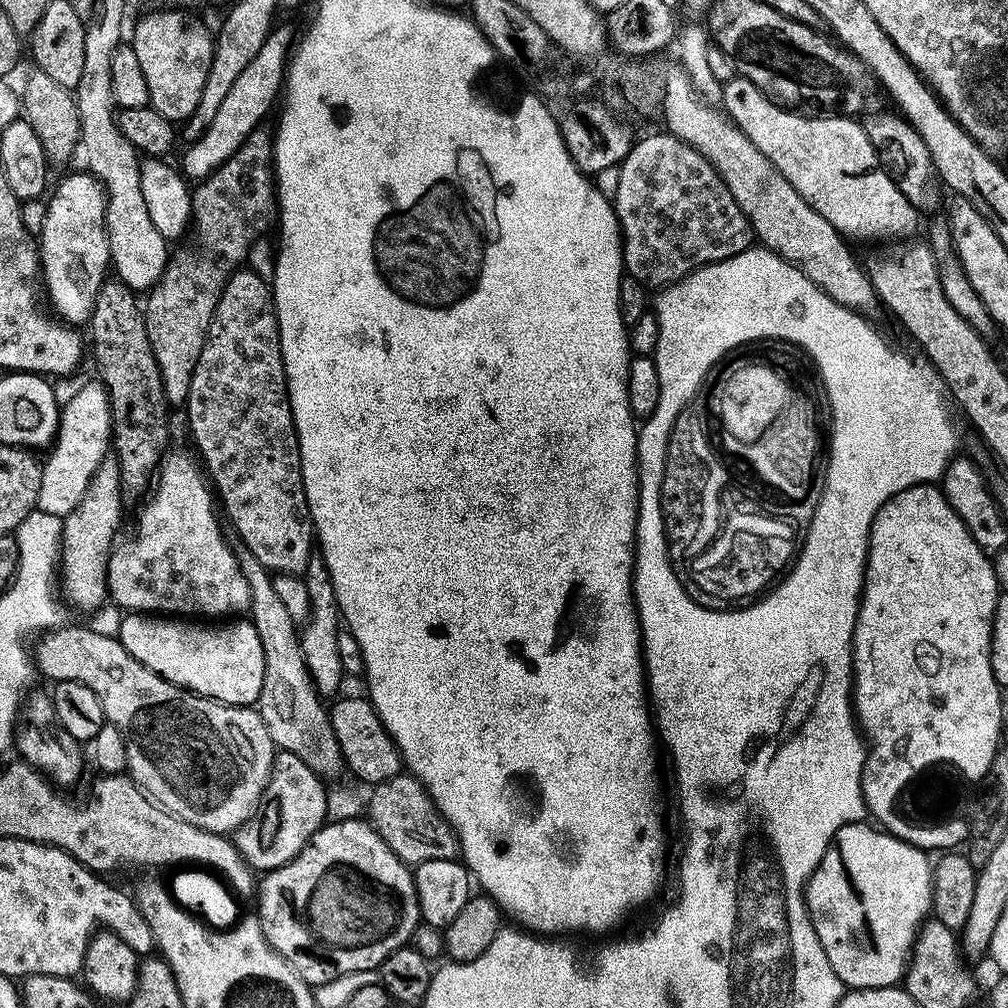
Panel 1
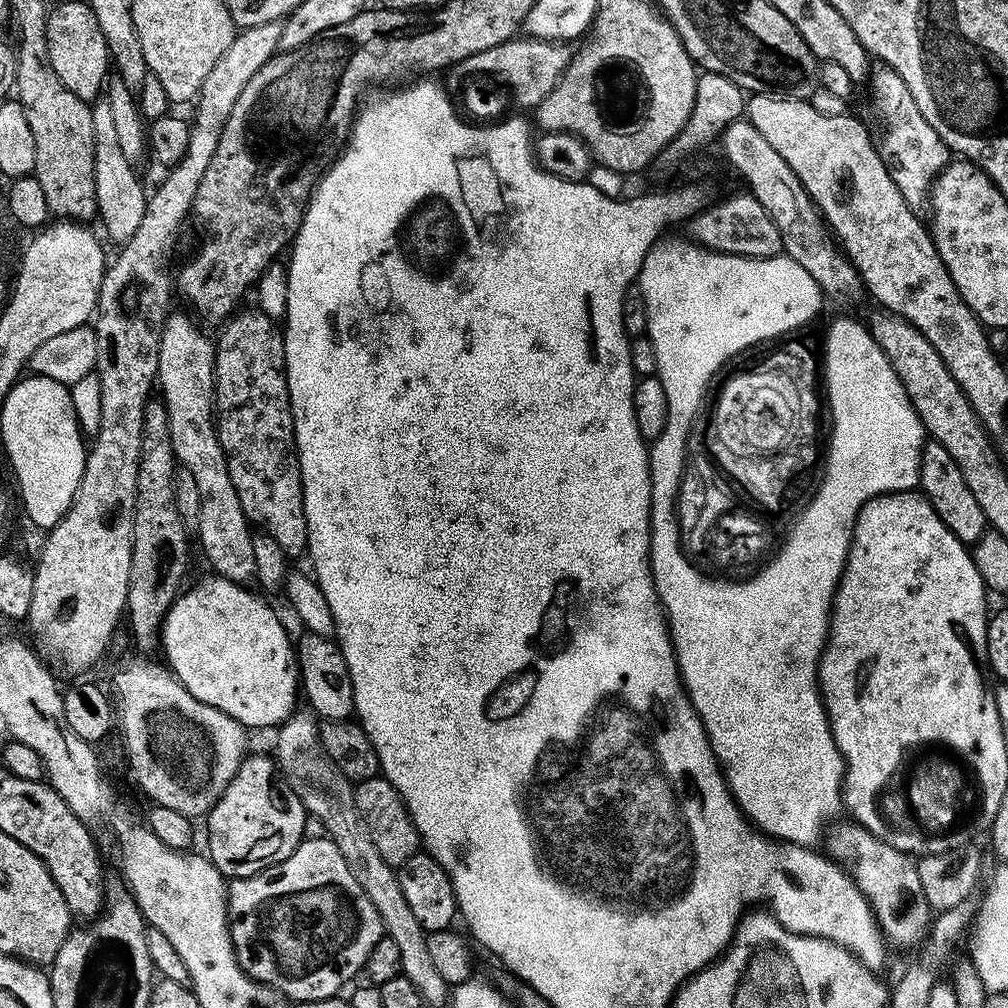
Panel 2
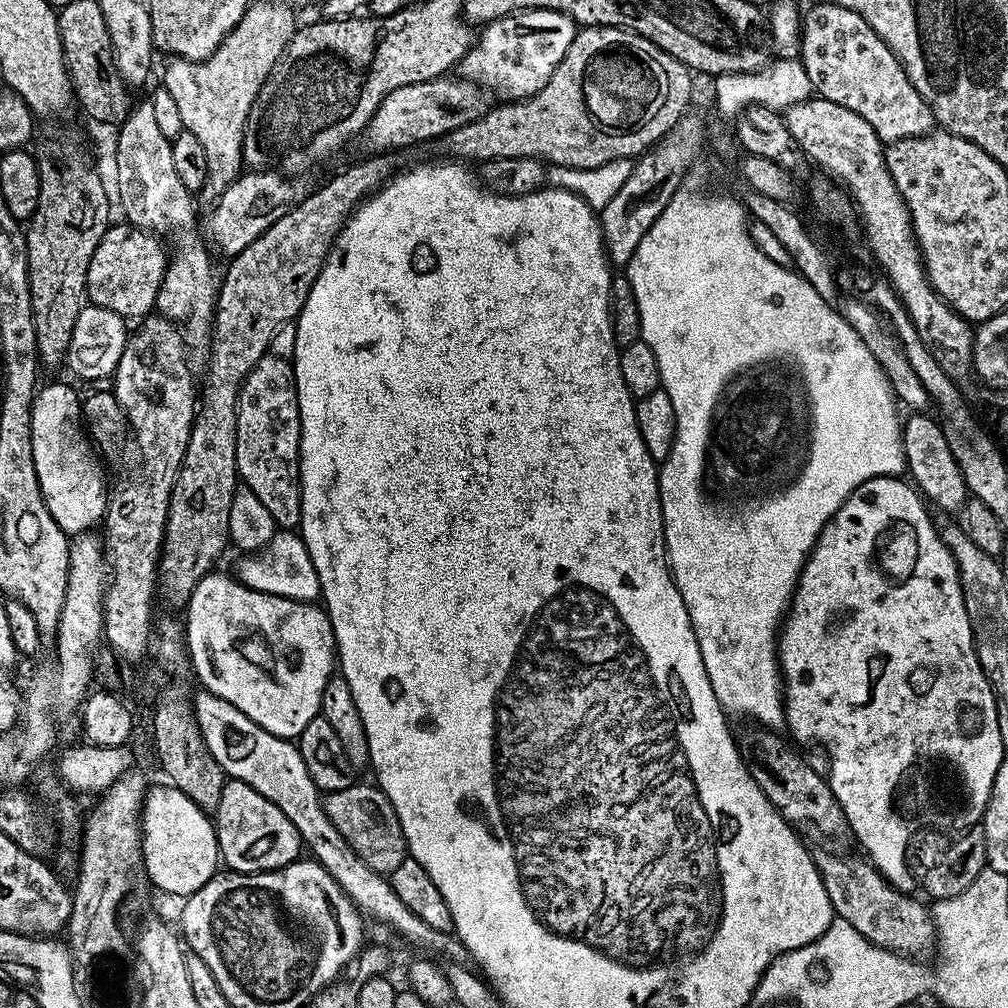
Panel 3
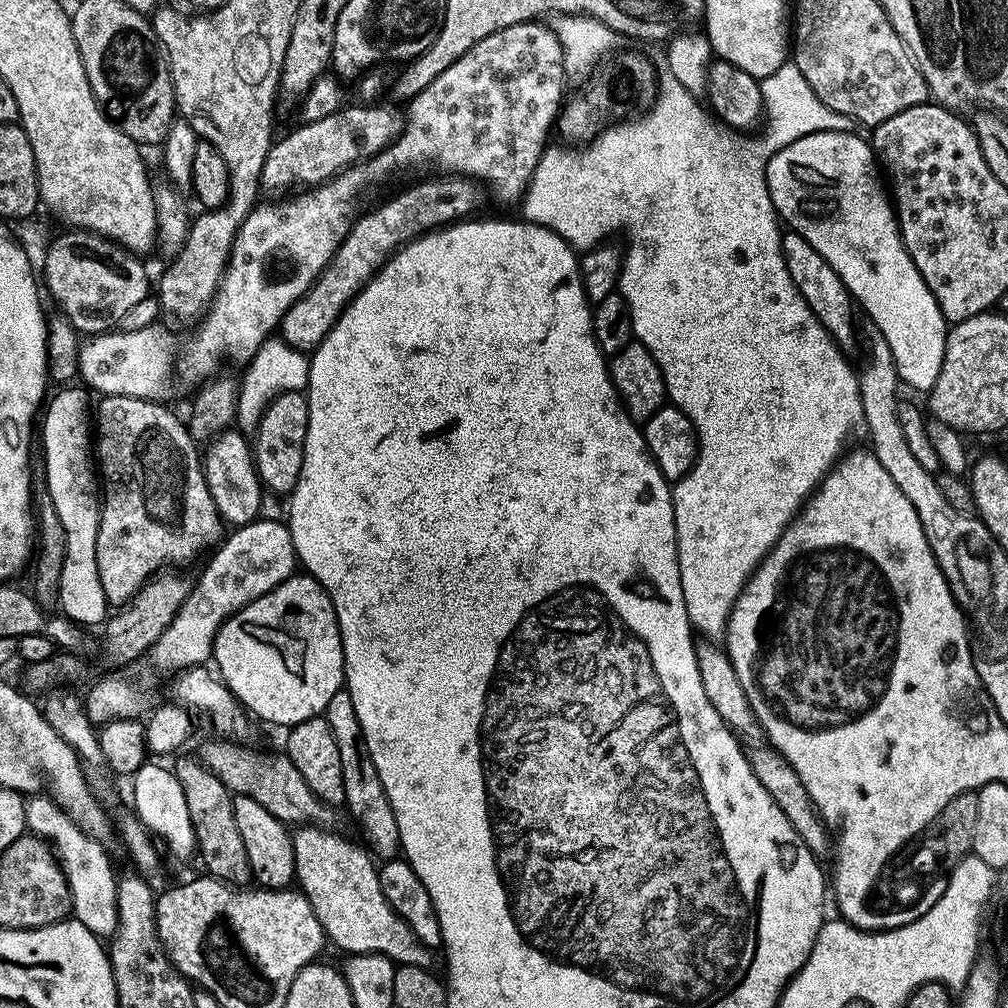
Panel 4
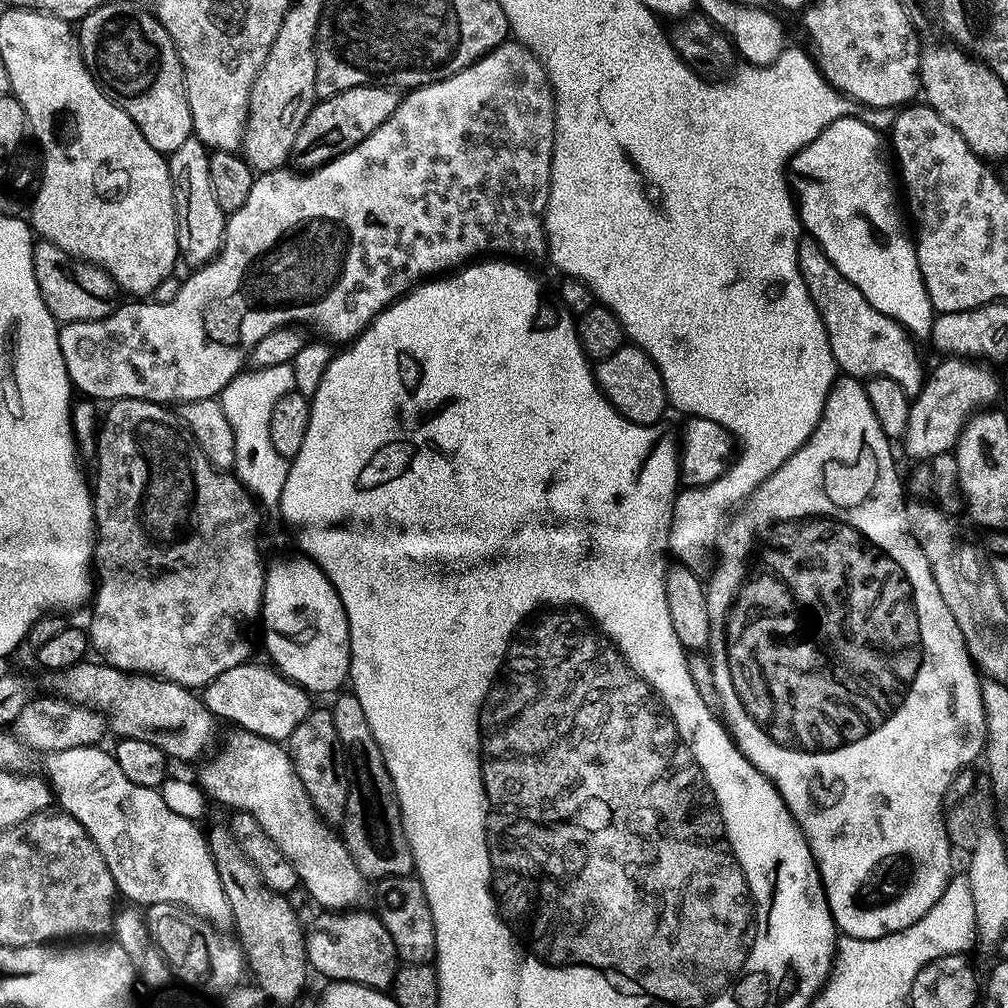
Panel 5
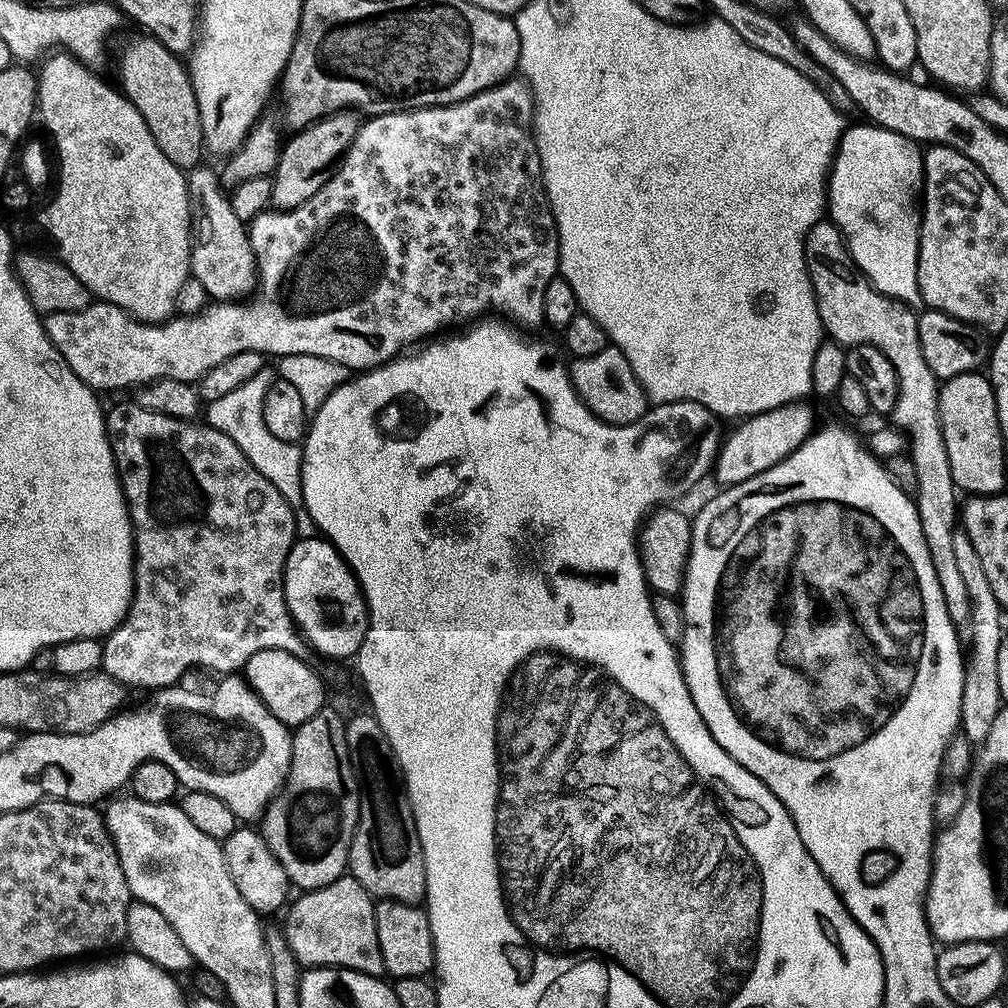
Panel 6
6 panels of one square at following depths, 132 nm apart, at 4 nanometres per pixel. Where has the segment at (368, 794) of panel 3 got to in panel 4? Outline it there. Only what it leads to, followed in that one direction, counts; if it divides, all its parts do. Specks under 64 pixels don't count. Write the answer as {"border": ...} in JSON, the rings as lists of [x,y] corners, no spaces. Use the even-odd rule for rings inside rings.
{"border":[[[216,739],[220,740],[206,741],[204,749],[198,753],[198,756],[205,767],[217,775],[231,793],[254,798],[254,802],[262,802],[262,806],[266,806],[270,814],[294,826],[331,825],[328,823],[332,820],[333,809],[316,796],[314,790],[310,790],[306,778],[302,778],[302,774],[296,769],[294,762],[290,762],[288,755],[274,756],[266,752],[255,752],[252,748],[232,744],[236,742],[231,739]]]}

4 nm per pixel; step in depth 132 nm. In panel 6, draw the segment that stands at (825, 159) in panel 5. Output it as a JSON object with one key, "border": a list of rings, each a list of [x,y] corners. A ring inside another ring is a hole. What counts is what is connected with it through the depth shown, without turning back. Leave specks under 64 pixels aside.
{"border":[[[863,122],[845,127],[844,134],[840,138],[840,145],[836,148],[836,156],[832,160],[832,166],[826,181],[826,212],[833,224],[838,226],[838,230],[844,236],[844,241],[848,243],[848,252],[852,255],[852,261],[859,268],[860,273],[873,284],[879,292],[886,294],[895,300],[909,306],[916,306],[921,303],[920,287],[918,286],[918,250],[920,249],[920,213],[921,205],[918,201],[922,196],[924,186],[924,152],[921,145],[915,140],[906,138],[894,130],[886,130],[871,122]]]}

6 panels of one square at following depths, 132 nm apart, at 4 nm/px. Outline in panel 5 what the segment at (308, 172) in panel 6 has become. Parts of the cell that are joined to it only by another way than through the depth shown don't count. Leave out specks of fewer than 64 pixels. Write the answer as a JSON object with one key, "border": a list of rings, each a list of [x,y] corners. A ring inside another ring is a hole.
{"border":[[[374,84],[354,86],[346,89],[345,92],[335,92],[333,96],[317,99],[306,122],[302,122],[302,130],[298,130],[298,138],[294,141],[294,150],[290,161],[291,167],[296,170],[320,168],[326,162],[346,154],[346,150],[358,146],[358,142],[362,142],[362,138],[370,138],[370,134],[374,134],[374,130],[378,130],[378,126],[382,126],[382,122],[386,122],[386,118],[390,118],[390,114],[394,114],[401,99],[399,91]]]}

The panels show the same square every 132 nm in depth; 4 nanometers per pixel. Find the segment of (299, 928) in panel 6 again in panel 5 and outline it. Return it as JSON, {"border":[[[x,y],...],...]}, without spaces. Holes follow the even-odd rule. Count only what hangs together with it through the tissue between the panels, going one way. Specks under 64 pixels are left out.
{"border":[[[324,910],[307,929],[305,948],[313,973],[321,972],[325,981],[354,982],[367,988],[391,989],[398,967],[398,957],[394,941],[386,926],[382,926],[375,911],[364,910]]]}

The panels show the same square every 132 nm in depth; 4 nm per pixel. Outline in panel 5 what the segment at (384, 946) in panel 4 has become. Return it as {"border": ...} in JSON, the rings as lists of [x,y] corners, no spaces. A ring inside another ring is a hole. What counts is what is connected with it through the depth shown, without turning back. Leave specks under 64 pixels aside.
{"border":[[[233,731],[232,744],[237,752],[228,756],[225,764],[208,764],[200,772],[198,784],[209,797],[212,796],[220,804],[225,804],[228,810],[250,814],[266,830],[266,834],[286,854],[290,866],[294,866],[297,881],[305,888],[324,910],[352,910],[364,900],[364,884],[366,877],[358,870],[354,858],[348,853],[348,848],[339,835],[336,836],[331,827],[320,819],[316,807],[310,802],[308,791],[302,786],[300,774],[293,757],[277,741],[265,740],[252,732]]]}

